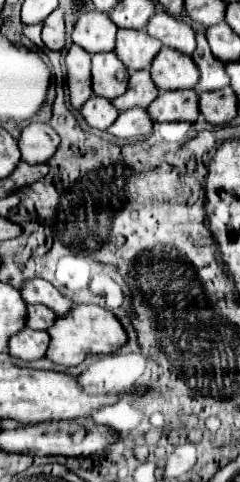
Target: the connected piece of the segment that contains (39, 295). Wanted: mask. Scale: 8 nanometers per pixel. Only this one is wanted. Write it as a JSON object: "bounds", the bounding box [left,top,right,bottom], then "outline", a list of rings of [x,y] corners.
{"bounds":[20,277,72,315],"outline":[[[38,277],[26,279],[22,283],[20,293],[26,303],[42,303],[42,305],[50,307],[56,315],[64,315],[72,307],[72,299],[64,297],[56,287],[52,287],[52,283],[38,279]]]}

